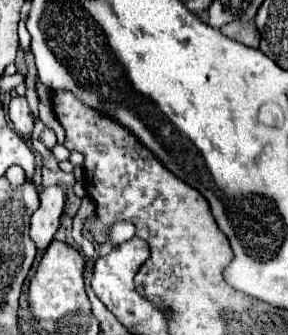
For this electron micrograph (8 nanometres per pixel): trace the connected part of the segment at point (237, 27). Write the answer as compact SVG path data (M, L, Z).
M231 22L231 24L223 26L221 32L227 38L237 40L249 48L259 48L259 32L255 28L255 22Z

